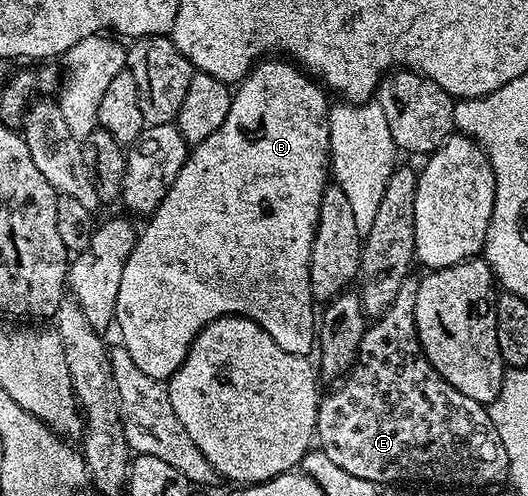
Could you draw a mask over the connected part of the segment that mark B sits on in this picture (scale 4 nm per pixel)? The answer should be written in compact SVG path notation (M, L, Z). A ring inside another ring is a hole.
M287 60L260 61L232 93L229 116L225 116L225 124L221 124L221 128L217 128L217 132L213 132L209 140L194 143L185 164L177 172L177 176L171 179L165 200L159 202L155 213L146 219L147 227L136 237L135 246L124 264L121 288L117 292L114 325L119 326L119 334L123 337L120 338L122 346L127 349L129 356L133 356L133 364L137 364L137 368L141 368L145 376L153 376L153 380L158 382L171 378L173 372L181 368L191 347L191 340L201 332L201 328L230 314L252 318L261 328L265 328L265 332L269 332L269 336L273 336L273 340L277 340L277 344L281 344L281 348L285 348L285 352L307 356L310 355L310 350L312 353L316 349L317 306L311 296L309 262L315 229L319 223L321 200L325 188L329 185L329 171L332 169L329 101L327 102L326 96L328 97L321 89L320 83L308 77L298 65Z

